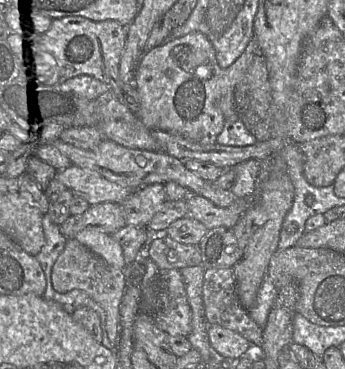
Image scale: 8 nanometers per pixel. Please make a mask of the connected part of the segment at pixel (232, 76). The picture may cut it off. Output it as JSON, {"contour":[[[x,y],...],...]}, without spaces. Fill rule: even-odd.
{"contour":[[[192,32],[174,40],[166,40],[160,46],[146,51],[135,69],[132,83],[140,96],[140,107],[135,115],[150,131],[168,131],[200,144],[216,144],[225,123],[218,101],[226,93],[235,91],[257,53],[259,49],[254,37],[242,55],[231,66],[223,69],[218,65],[215,50],[204,34]]]}

